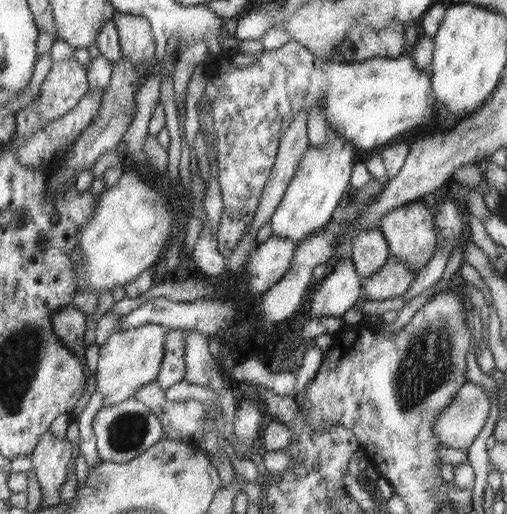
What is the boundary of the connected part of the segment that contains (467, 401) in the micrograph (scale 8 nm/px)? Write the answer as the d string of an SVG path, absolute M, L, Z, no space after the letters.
M471 381L464 383L456 399L434 421L434 432L446 447L468 449L488 422L490 391Z

